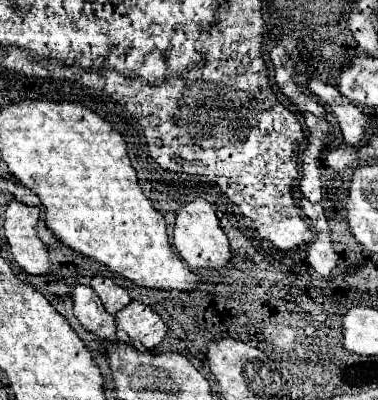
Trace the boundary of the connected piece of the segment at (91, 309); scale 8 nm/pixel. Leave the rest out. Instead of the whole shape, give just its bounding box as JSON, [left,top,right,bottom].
[73,284,117,340]

